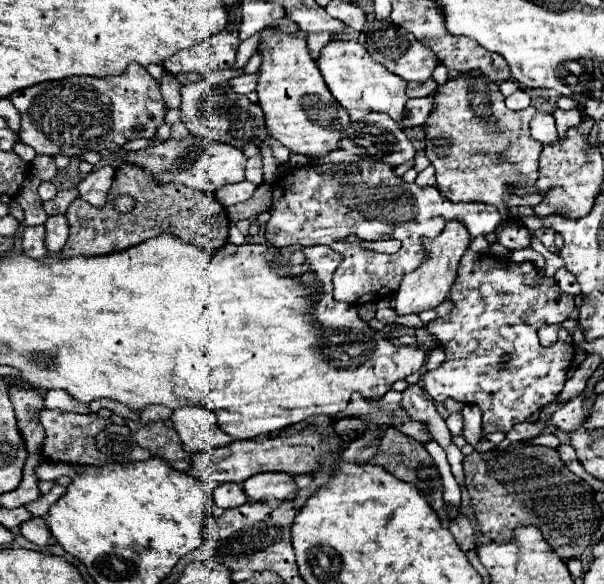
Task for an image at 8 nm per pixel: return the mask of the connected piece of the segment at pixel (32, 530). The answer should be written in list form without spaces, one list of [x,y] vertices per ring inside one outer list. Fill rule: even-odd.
[[[32,517],[28,519],[24,525],[20,525],[20,533],[34,545],[48,545],[50,541],[50,529],[46,525],[46,519],[44,517]]]

